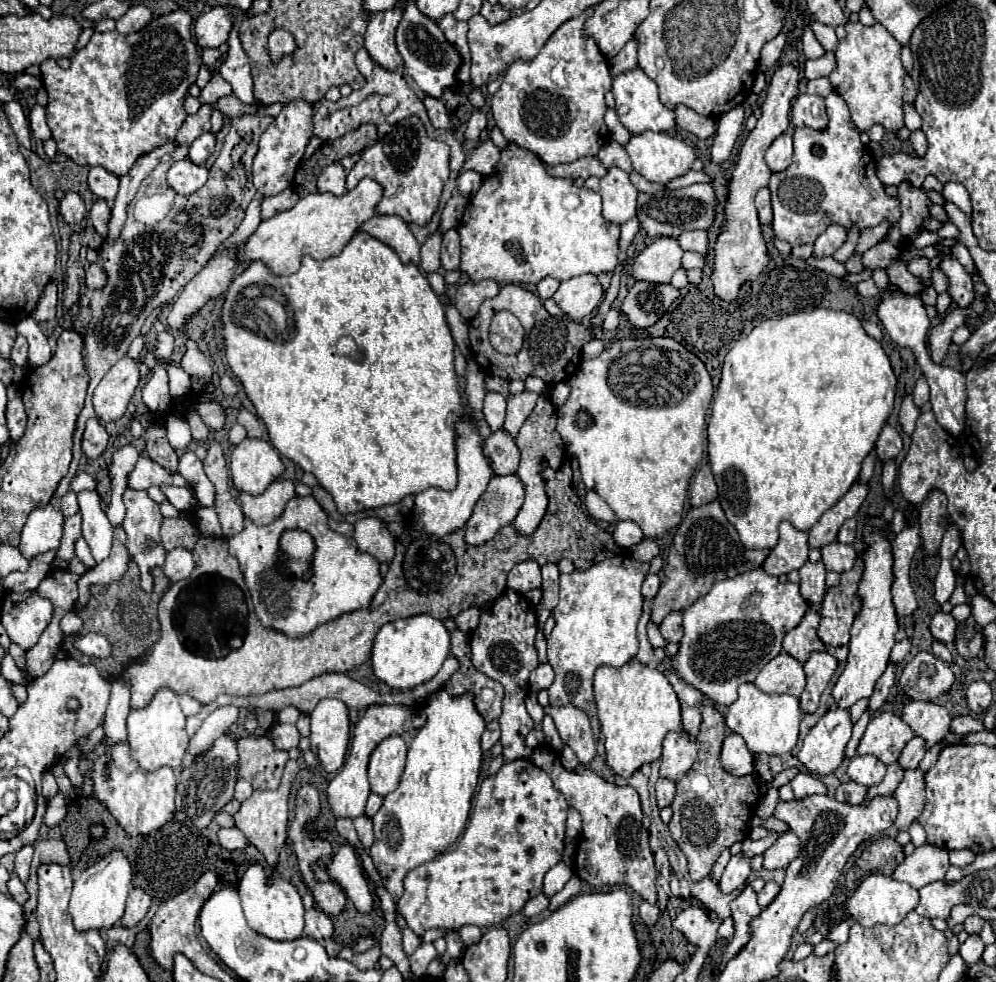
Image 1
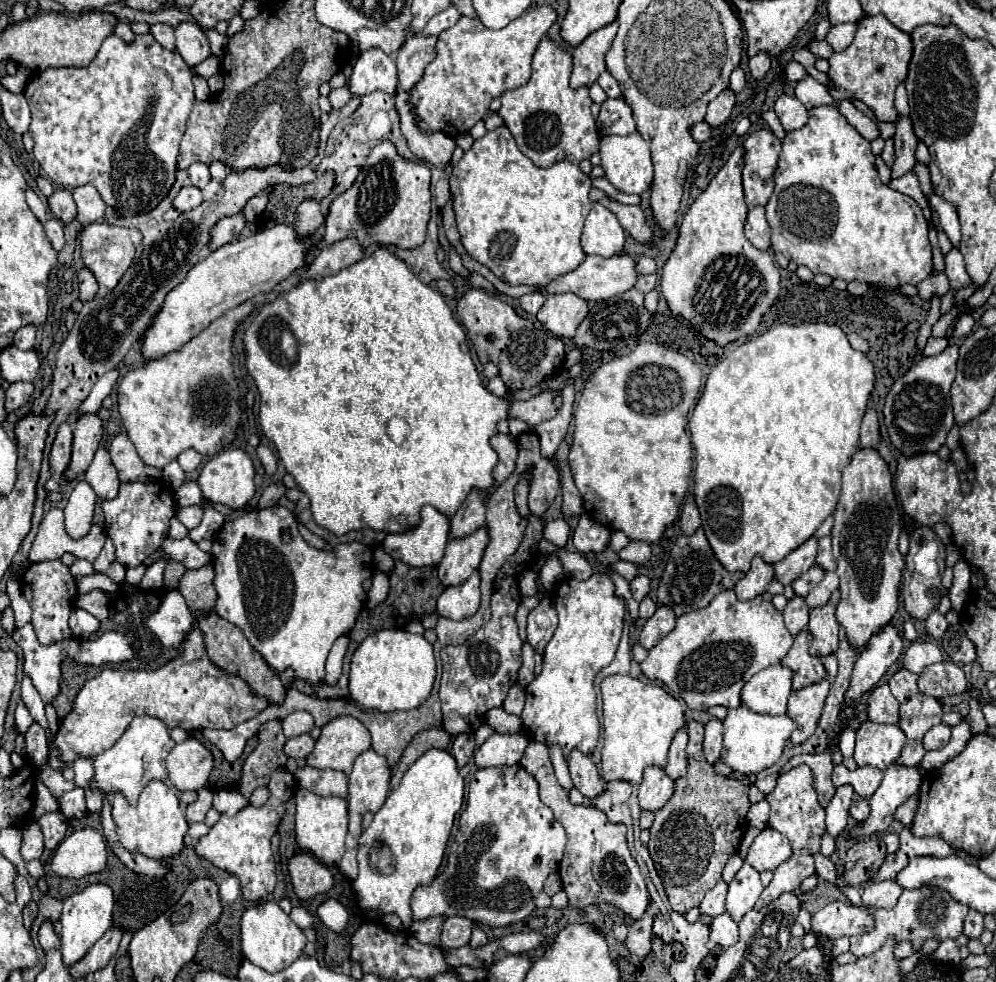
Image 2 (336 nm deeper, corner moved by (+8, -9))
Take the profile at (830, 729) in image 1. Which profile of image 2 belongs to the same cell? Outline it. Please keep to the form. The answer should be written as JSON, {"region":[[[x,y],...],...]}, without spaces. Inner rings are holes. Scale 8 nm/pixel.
{"region":[[[893,623],[883,625],[881,631],[869,639],[867,647],[859,653],[859,659],[855,661],[851,687],[845,695],[849,703],[857,703],[863,693],[871,691],[885,675],[885,671],[899,659],[903,649],[905,643],[899,627]]]}

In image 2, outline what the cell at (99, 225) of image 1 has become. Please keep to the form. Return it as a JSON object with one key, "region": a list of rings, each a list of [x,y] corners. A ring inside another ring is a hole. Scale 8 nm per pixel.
{"region":[[[105,221],[91,223],[81,231],[81,235],[79,235],[81,259],[83,259],[85,267],[95,275],[97,283],[99,283],[99,291],[97,291],[95,299],[103,299],[105,295],[109,295],[109,291],[113,291],[113,287],[119,283],[119,279],[129,269],[129,263],[133,261],[135,249],[141,243],[141,239],[143,239],[143,235],[139,233],[139,229],[115,227],[115,225],[109,225]]]}

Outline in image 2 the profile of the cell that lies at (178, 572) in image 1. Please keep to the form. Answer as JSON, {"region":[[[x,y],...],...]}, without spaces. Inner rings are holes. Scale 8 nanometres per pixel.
{"region":[[[177,589],[165,595],[159,609],[151,613],[147,627],[159,637],[165,647],[183,645],[185,637],[193,629],[193,615],[189,613],[187,603]]]}

